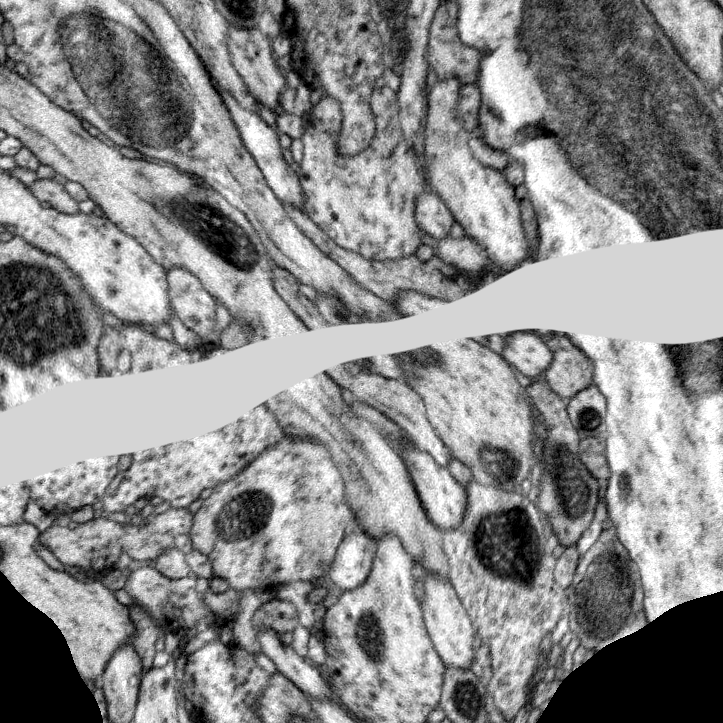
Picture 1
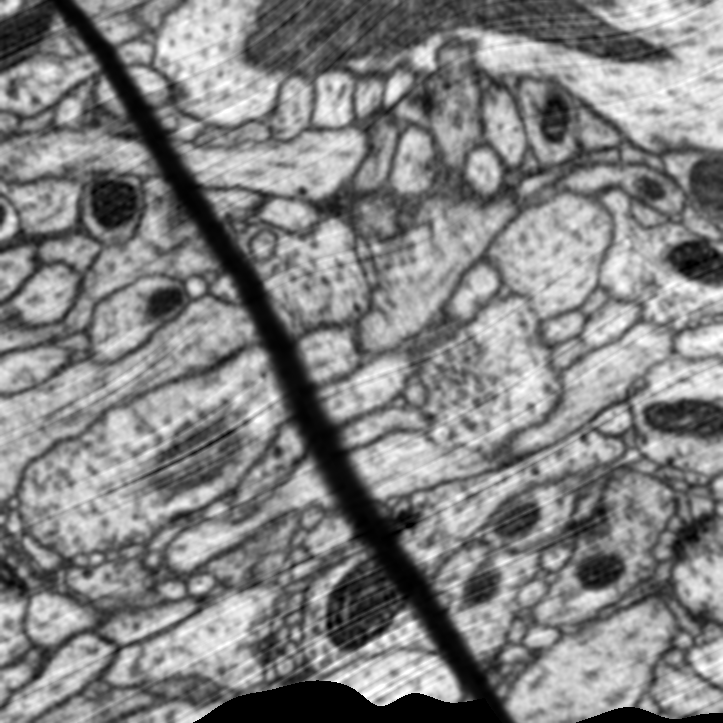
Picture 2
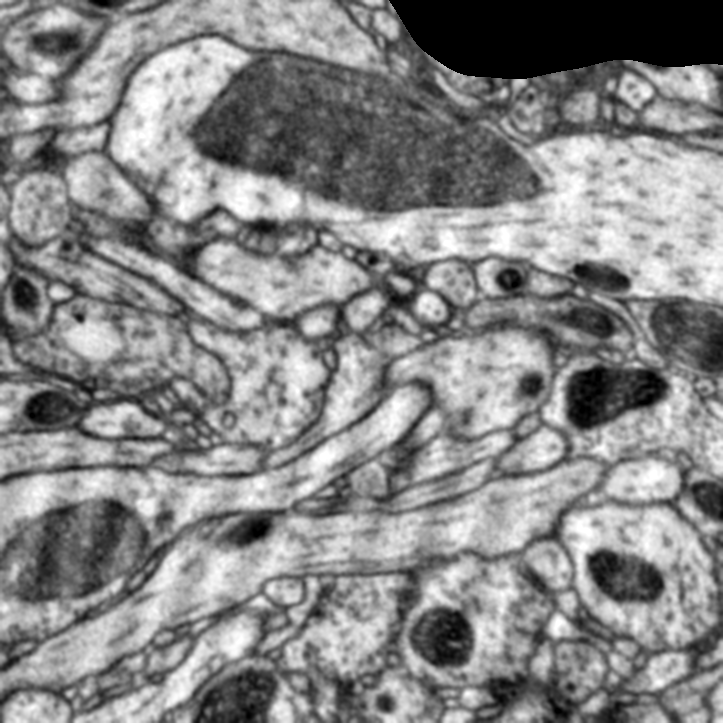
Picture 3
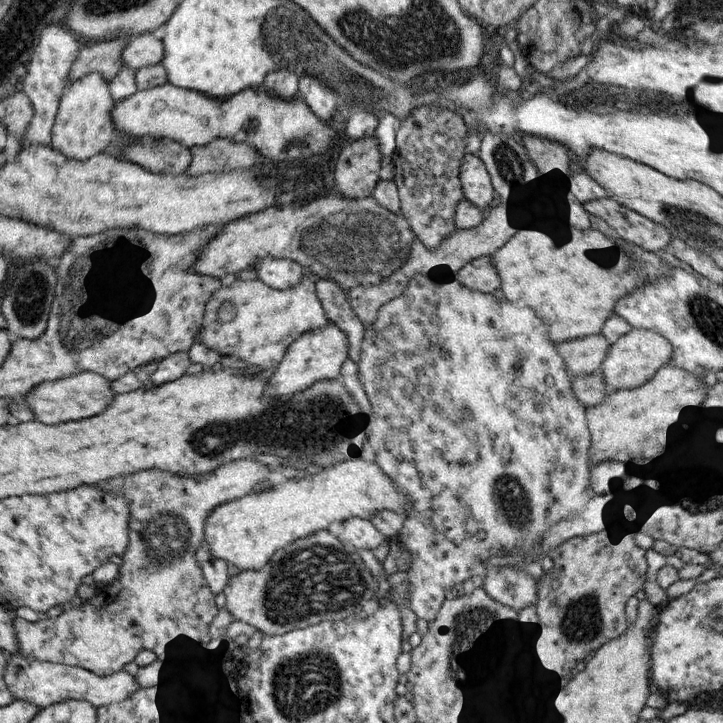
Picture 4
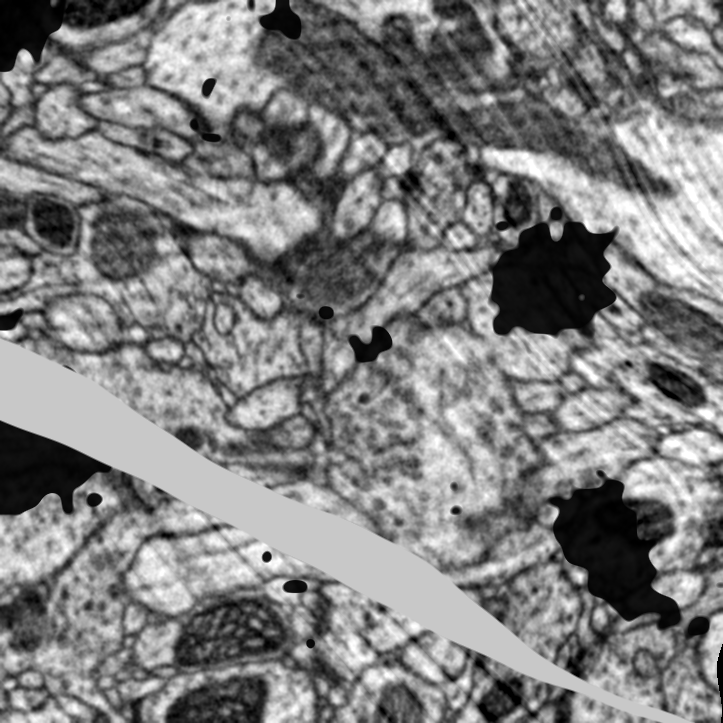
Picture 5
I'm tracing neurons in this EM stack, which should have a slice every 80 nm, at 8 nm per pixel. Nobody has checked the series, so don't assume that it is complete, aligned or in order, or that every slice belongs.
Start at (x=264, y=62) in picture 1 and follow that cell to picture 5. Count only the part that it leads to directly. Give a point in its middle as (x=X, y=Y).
(x=170, y=350)

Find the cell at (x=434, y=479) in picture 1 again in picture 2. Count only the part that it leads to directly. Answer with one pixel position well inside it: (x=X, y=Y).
(x=606, y=326)

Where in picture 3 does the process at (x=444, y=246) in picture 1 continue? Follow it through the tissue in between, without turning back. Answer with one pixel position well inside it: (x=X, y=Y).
(x=361, y=311)

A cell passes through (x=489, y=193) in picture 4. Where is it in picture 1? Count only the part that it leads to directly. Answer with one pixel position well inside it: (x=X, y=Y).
(x=570, y=373)

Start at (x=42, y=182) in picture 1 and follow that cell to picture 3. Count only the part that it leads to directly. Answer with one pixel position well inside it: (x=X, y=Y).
(x=166, y=659)

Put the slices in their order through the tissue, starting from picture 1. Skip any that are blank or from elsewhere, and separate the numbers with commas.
1, 3, 2, 5, 4

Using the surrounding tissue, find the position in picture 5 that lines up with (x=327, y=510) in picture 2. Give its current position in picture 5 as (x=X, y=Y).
(x=146, y=622)

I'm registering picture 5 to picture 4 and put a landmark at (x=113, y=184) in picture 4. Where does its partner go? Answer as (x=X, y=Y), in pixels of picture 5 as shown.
(x=115, y=158)

